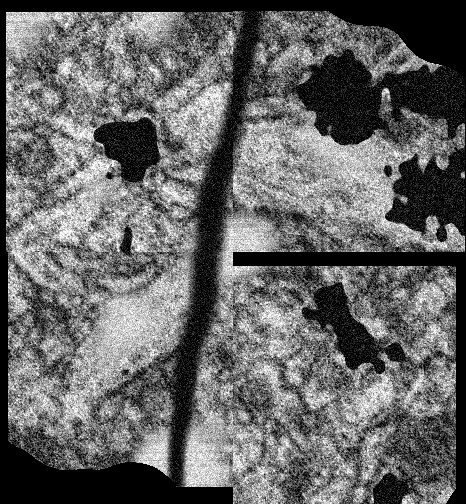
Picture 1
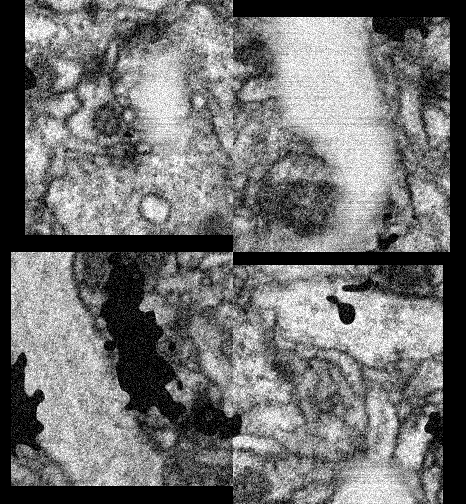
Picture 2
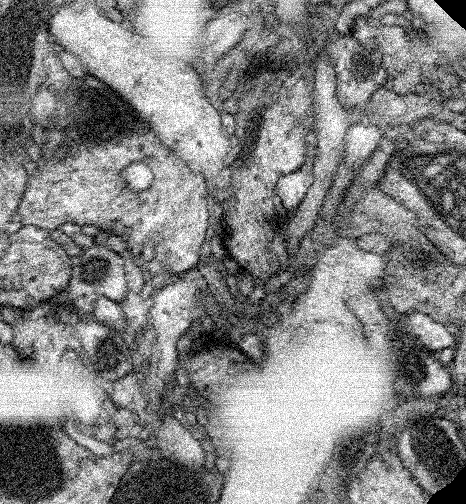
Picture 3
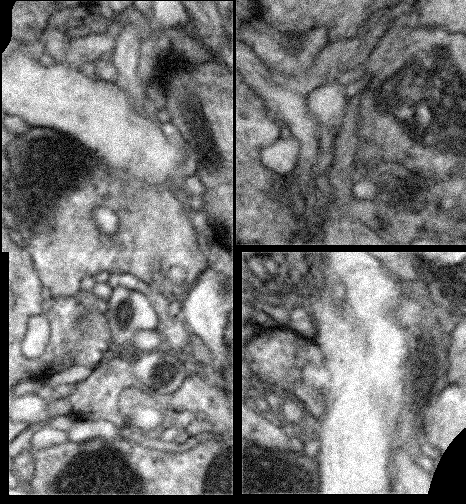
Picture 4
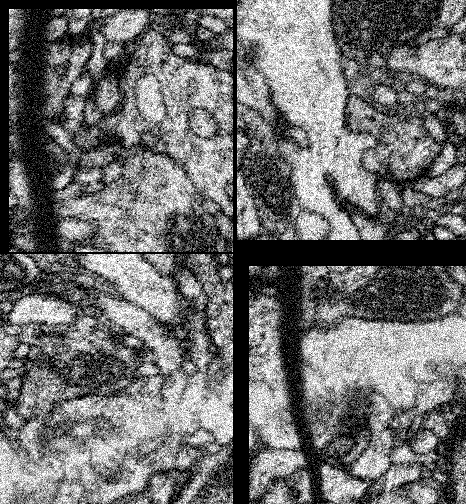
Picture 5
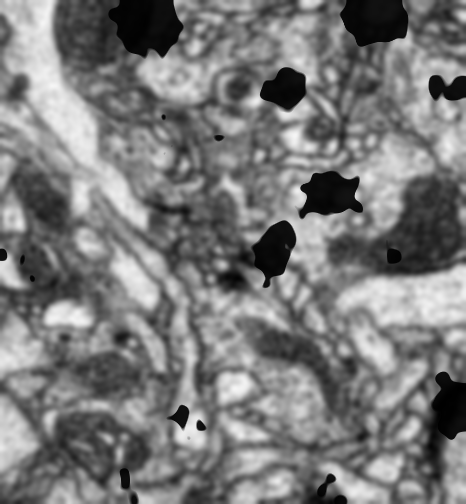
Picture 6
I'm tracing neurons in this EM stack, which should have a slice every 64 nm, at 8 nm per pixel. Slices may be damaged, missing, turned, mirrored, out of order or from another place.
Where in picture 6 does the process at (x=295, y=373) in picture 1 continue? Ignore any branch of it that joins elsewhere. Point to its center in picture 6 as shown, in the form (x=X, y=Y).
(x=299, y=110)

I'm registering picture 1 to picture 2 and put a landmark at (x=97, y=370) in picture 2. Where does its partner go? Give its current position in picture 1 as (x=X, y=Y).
(x=379, y=218)

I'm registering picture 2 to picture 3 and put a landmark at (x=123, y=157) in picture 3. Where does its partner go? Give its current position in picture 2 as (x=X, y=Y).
(x=176, y=216)

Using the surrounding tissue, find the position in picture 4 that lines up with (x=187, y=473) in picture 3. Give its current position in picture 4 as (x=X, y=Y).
(x=279, y=460)

